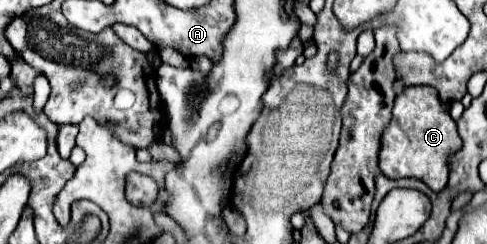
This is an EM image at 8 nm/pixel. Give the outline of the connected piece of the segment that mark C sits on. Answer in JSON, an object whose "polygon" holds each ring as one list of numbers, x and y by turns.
{"polygon":[[405,87,393,107,393,119,383,133,379,151,379,169,389,179,421,179,429,189,441,191,449,177,449,157,461,149,461,137,439,93,431,87]]}

